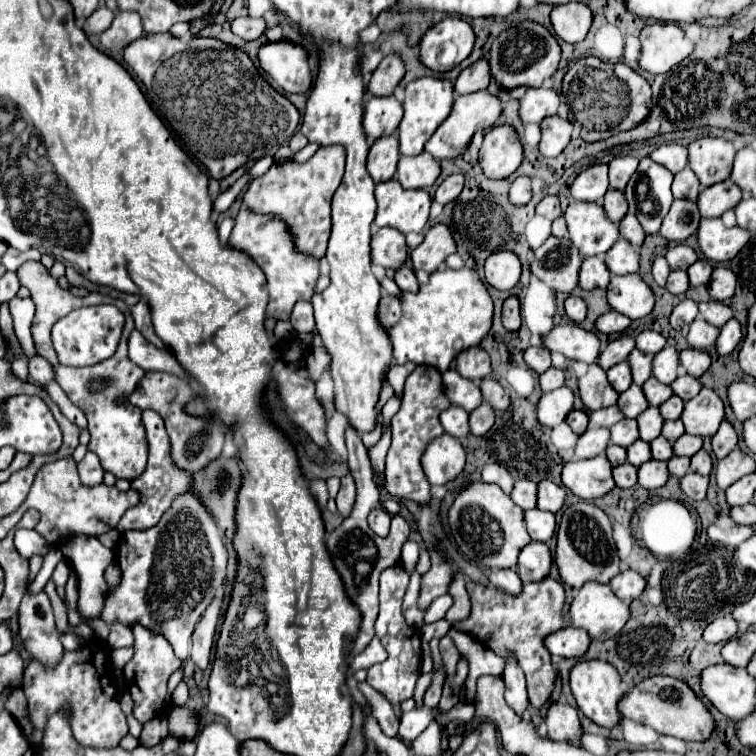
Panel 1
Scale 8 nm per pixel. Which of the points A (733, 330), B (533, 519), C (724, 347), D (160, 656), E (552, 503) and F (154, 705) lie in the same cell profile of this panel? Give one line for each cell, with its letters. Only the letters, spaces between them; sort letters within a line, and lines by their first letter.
A C
B
D F
E

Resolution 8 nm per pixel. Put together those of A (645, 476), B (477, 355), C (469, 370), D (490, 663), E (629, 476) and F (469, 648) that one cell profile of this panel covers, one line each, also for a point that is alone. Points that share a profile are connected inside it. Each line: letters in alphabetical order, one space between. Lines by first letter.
A
B C
D F
E

